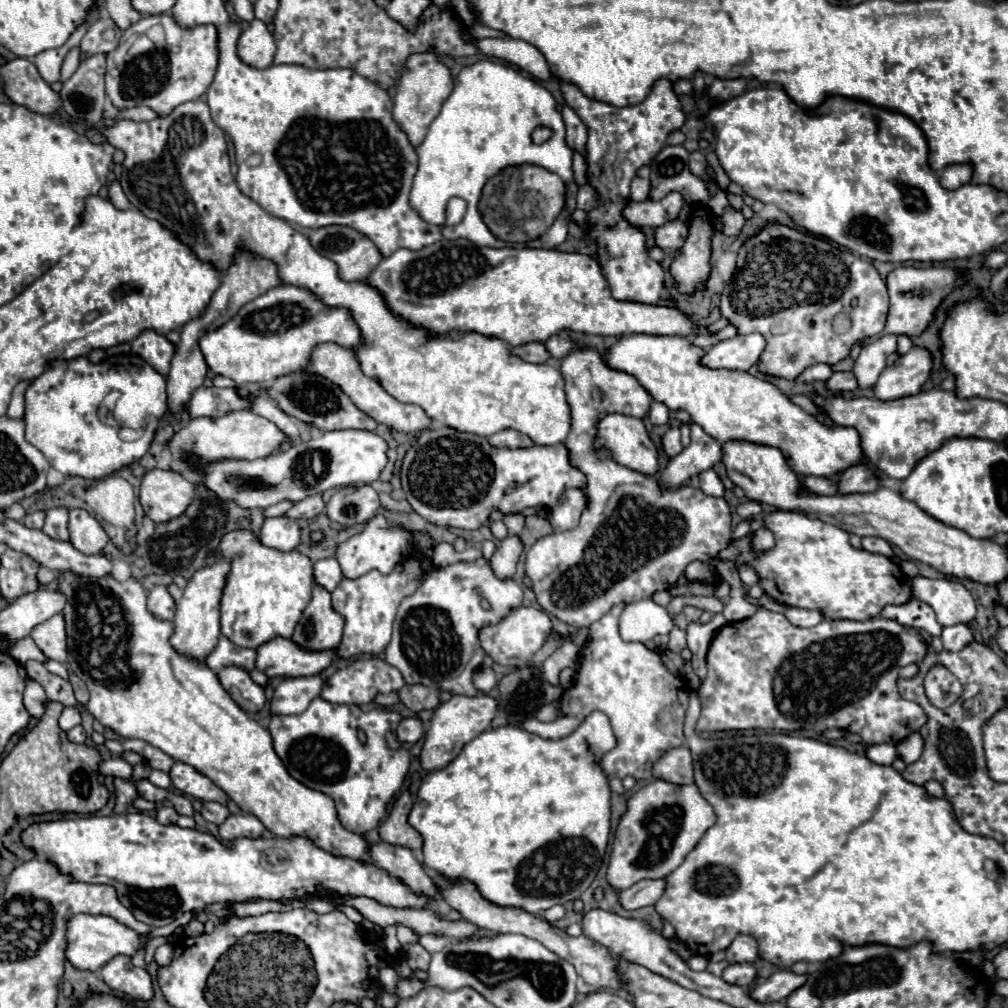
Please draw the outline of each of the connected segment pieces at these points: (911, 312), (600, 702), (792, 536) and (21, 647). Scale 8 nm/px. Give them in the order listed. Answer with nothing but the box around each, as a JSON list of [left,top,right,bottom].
[[884,267,966,335],[522,605,688,779],[718,511,912,621],[10,637,46,663]]

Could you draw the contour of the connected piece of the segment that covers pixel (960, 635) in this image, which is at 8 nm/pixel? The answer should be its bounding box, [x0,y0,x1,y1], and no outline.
[940,623,974,651]

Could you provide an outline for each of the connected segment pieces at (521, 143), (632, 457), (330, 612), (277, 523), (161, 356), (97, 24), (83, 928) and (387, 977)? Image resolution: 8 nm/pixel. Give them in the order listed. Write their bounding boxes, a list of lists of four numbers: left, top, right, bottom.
[[410,59,576,249],[598,415,658,473],[292,585,344,651],[260,517,300,551],[132,331,174,375],[80,17,122,57],[64,915,140,971],[380,967,398,993]]

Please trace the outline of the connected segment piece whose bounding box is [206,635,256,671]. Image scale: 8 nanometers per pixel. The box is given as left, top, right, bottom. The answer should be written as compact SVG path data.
M224 635L218 639L218 645L214 647L214 651L206 657L208 667L214 671L218 671L220 667L226 667L226 665L240 665L246 669L254 669L254 661L256 661L254 649L238 647Z

